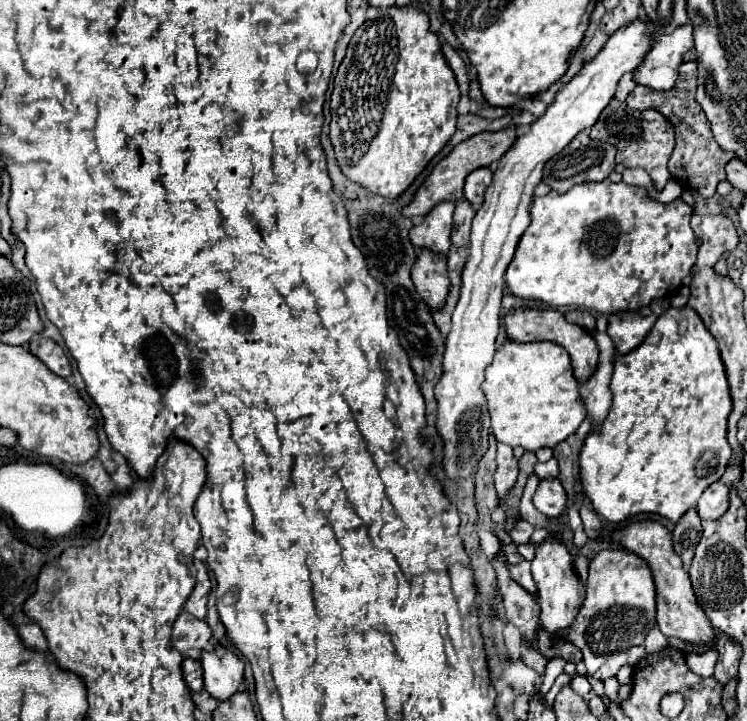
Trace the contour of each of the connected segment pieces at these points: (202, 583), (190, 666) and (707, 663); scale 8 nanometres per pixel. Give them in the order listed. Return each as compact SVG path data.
M195 560L195 568L197 568L197 584L195 584L195 590L191 592L191 598L185 602L183 610L193 614L195 618L205 620L207 618L207 598L211 592L211 580L209 580L209 572L203 562Z
M183 660L183 676L191 692L201 692L203 690L203 668L199 660Z
M709 650L709 652L701 654L701 656L697 652L689 652L687 654L687 666L695 674L701 674L701 676L713 676L715 662L717 662L717 652L715 650Z

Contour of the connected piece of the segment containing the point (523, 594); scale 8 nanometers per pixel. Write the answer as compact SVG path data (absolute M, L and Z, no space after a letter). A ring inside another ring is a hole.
M499 552L499 558L495 558L491 564L497 572L497 582L499 582L499 590L505 606L505 618L511 624L515 624L529 642L533 642L533 636L539 626L537 598L509 578L507 558L503 556L503 552Z

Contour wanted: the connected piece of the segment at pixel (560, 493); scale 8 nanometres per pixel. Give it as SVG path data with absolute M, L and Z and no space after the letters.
M543 478L533 494L533 504L549 518L557 518L565 512L567 494L557 478Z

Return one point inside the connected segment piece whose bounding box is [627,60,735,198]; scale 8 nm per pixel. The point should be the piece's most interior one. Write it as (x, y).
(698, 162)

